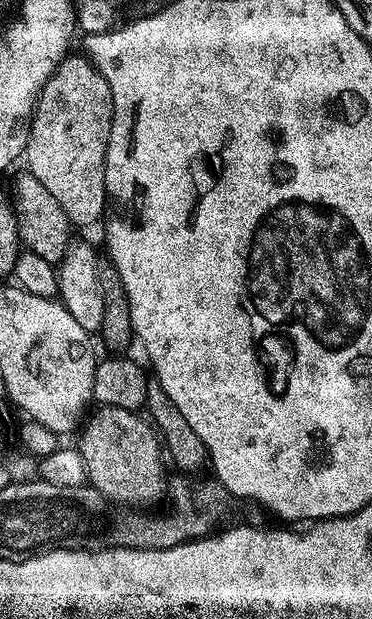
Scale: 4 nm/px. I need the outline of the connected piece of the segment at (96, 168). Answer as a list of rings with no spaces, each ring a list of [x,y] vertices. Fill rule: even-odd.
[[[71,53],[62,59],[35,100],[35,110],[29,119],[31,132],[25,152],[26,170],[37,177],[45,189],[49,189],[49,194],[57,200],[61,209],[65,209],[68,219],[76,228],[87,227],[99,218],[102,220],[109,207],[105,189],[105,161],[113,117],[113,93],[110,92],[109,83],[83,53]]]

